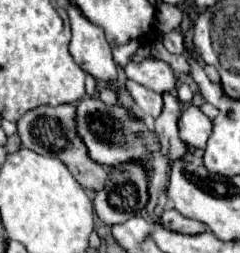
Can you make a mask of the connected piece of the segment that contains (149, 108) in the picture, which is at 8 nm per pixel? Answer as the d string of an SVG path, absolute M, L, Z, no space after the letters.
M127 81L127 91L131 93L131 97L135 99L137 107L143 111L143 115L151 115L153 119L161 115L161 109L163 109L163 99L159 93L135 83L135 81Z

